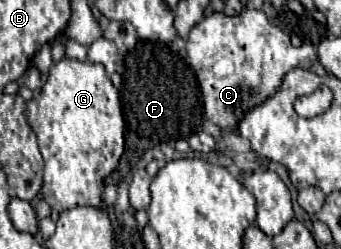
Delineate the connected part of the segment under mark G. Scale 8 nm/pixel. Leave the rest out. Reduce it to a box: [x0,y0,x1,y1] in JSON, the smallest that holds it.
[26,57,124,213]

